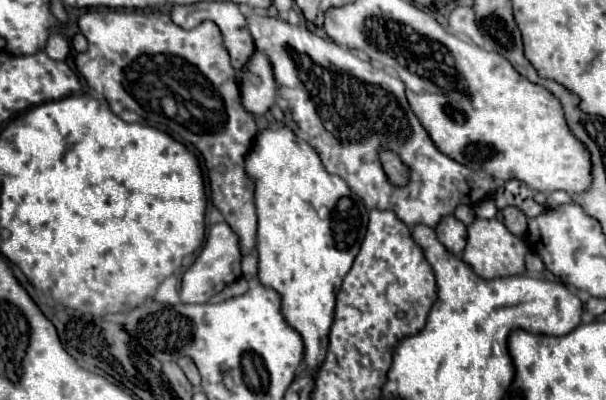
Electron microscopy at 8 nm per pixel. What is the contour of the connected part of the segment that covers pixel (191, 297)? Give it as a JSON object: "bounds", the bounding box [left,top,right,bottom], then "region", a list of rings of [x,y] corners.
{"bounds":[180,222,242,304],"region":[[[226,222],[210,226],[208,238],[206,238],[206,244],[204,244],[200,256],[182,276],[182,290],[180,290],[182,302],[188,302],[188,304],[208,302],[214,294],[222,292],[224,286],[228,286],[230,282],[234,282],[242,276],[240,262],[242,262],[242,254],[240,254],[240,246],[238,246],[238,236],[232,232],[232,228]]]}

